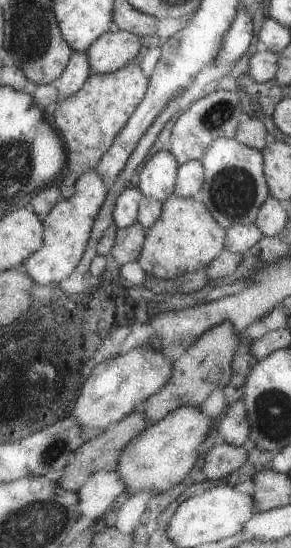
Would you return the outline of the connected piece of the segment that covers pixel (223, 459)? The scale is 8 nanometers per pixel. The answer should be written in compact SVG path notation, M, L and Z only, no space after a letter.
M220 443L203 454L200 470L206 480L220 480L240 468L246 457L247 452L242 447Z

